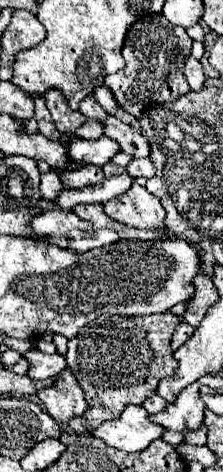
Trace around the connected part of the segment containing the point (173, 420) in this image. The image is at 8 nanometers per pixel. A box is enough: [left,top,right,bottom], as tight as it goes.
[151,383,205,447]

